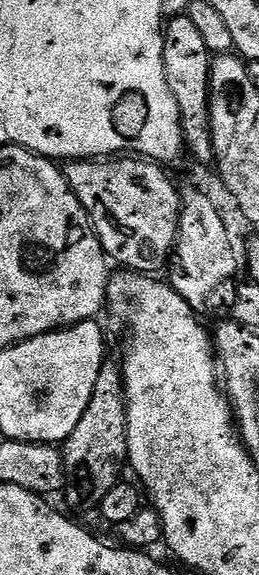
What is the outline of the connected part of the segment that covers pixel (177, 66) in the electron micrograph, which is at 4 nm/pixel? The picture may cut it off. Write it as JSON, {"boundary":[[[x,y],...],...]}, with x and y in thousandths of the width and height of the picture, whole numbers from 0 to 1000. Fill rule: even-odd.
{"boundary":[[[672,28],[633,45],[633,125],[649,132],[649,153],[664,153],[664,167],[680,167],[680,188],[695,188],[695,216],[703,235],[718,243],[714,256],[764,282],[830,280],[826,243],[811,228],[811,111],[819,96],[803,77],[788,77],[776,57],[714,28]]]}

